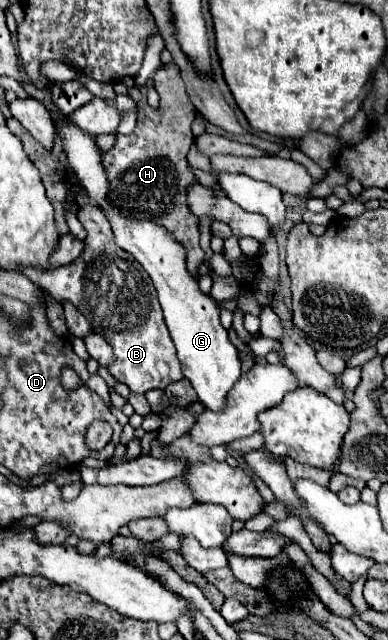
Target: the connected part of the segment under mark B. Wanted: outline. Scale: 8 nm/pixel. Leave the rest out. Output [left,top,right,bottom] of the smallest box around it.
[24,206,184,394]

